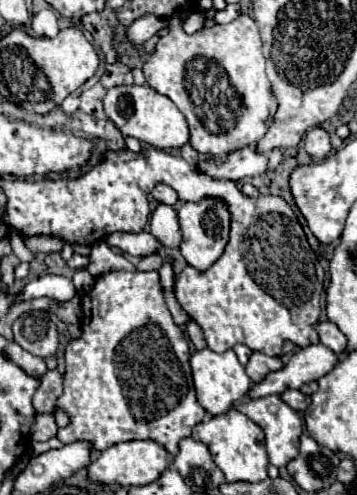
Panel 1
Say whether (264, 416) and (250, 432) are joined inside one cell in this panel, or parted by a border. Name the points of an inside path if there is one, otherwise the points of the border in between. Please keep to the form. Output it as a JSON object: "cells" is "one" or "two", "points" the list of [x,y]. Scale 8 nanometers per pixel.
{"cells":"two","points":[[236,407],[240,413],[247,415],[262,428],[265,435],[265,446],[269,464]]}

